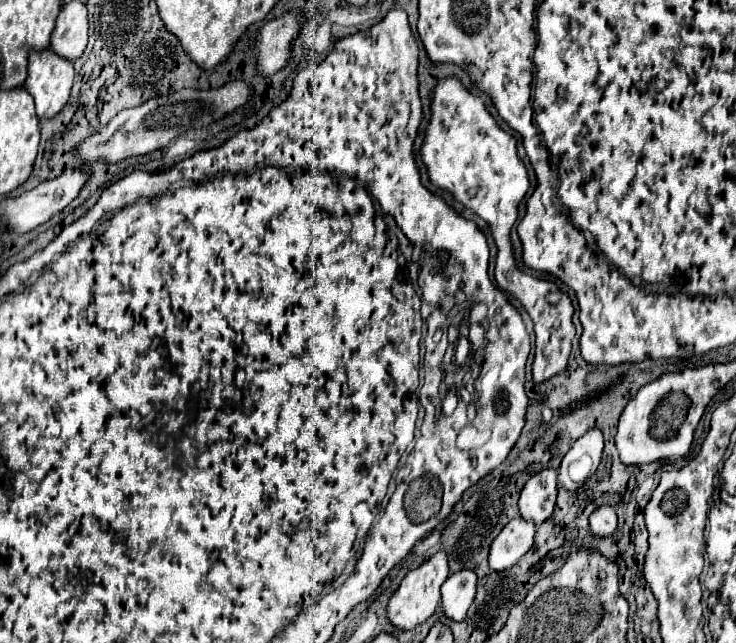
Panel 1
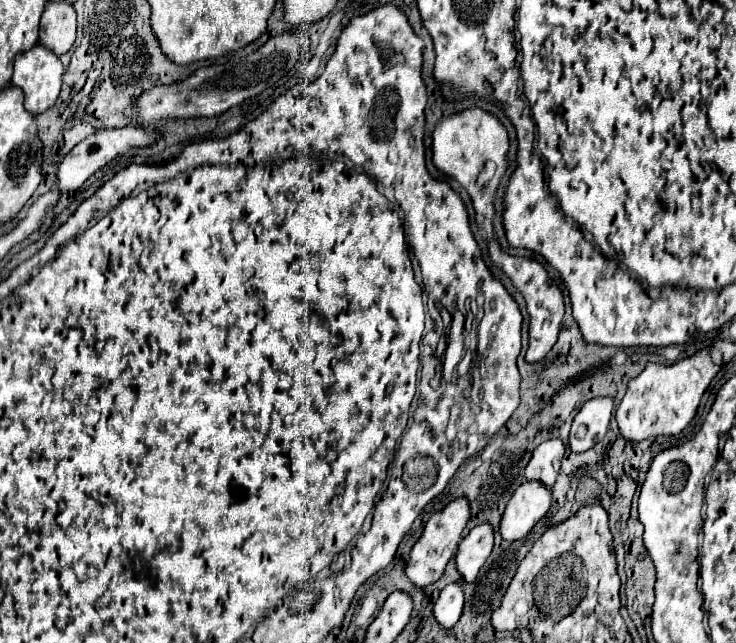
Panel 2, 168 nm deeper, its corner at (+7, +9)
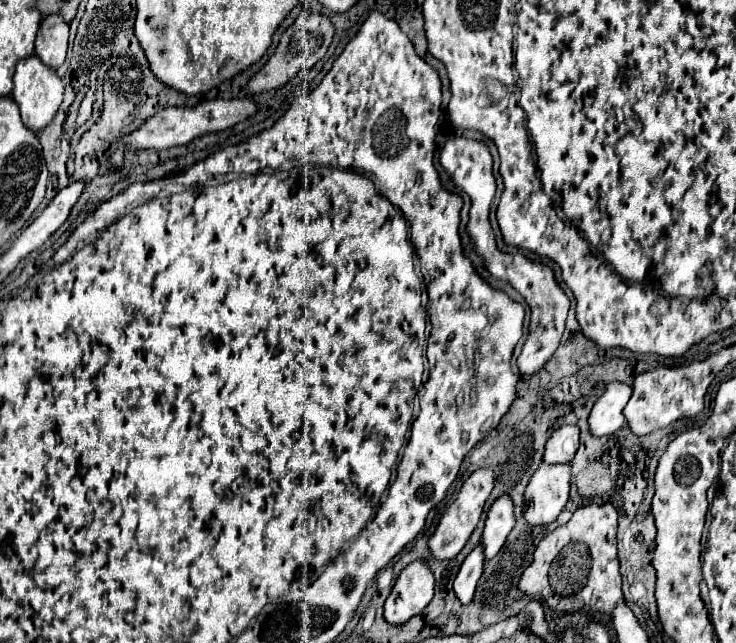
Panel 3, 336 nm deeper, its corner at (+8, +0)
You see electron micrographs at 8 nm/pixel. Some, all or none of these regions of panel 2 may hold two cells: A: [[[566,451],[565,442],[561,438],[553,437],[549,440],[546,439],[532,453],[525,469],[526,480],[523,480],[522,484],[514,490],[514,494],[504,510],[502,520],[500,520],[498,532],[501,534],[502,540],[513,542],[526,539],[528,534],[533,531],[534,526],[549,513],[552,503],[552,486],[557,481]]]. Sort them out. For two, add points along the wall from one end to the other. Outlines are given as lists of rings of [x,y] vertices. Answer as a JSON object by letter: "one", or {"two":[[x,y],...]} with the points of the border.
{"A":{"two":[[526,479],[540,479],[551,487]]}}

